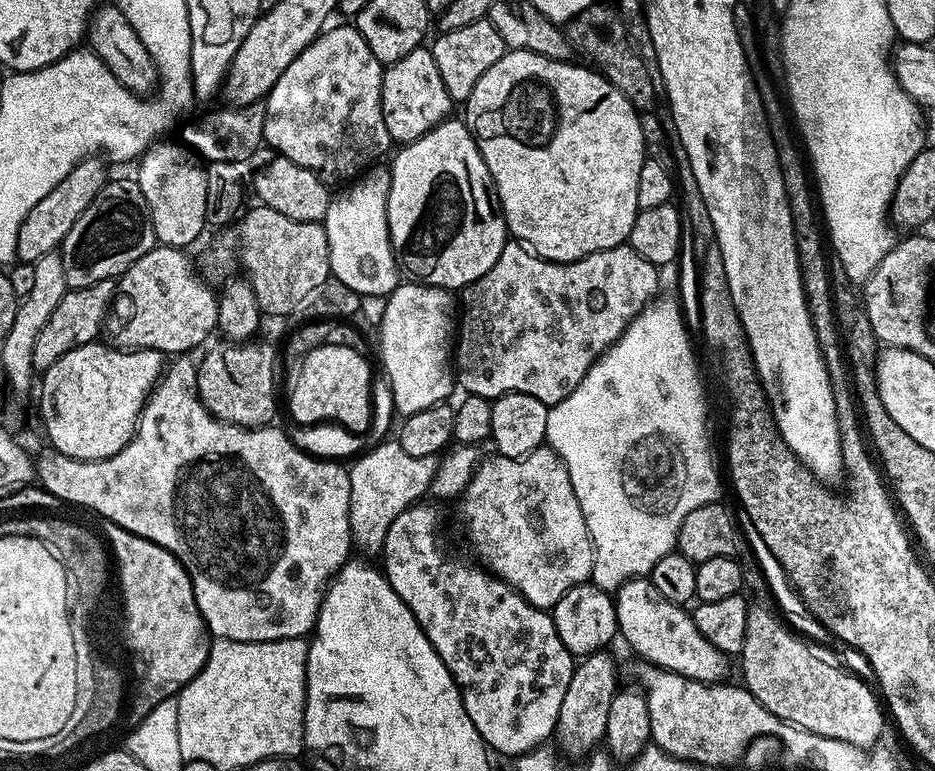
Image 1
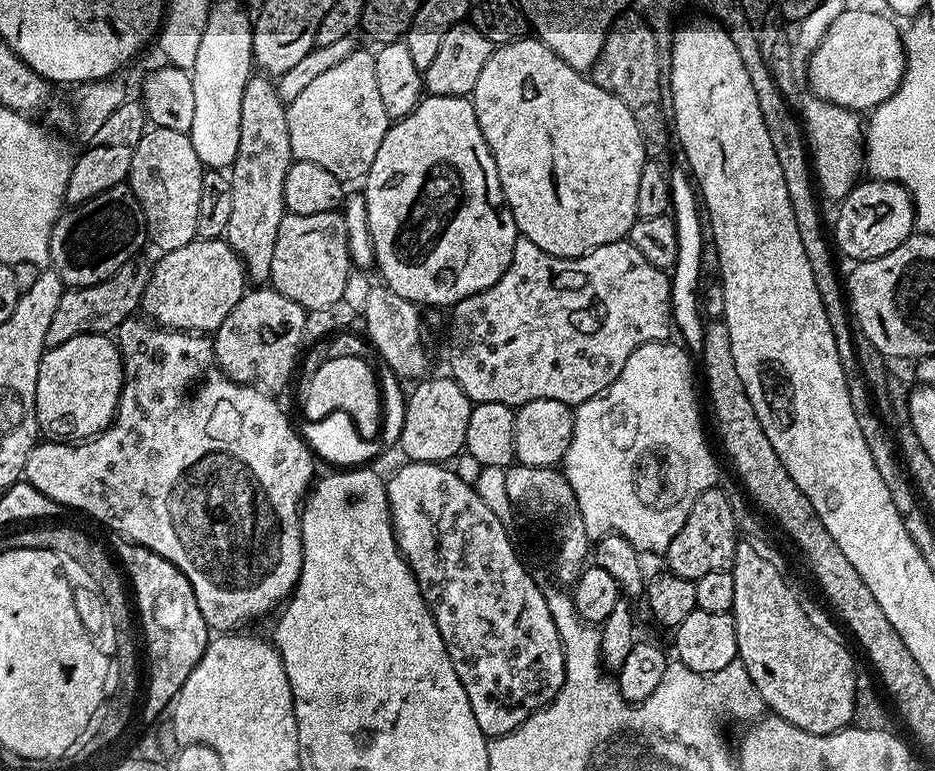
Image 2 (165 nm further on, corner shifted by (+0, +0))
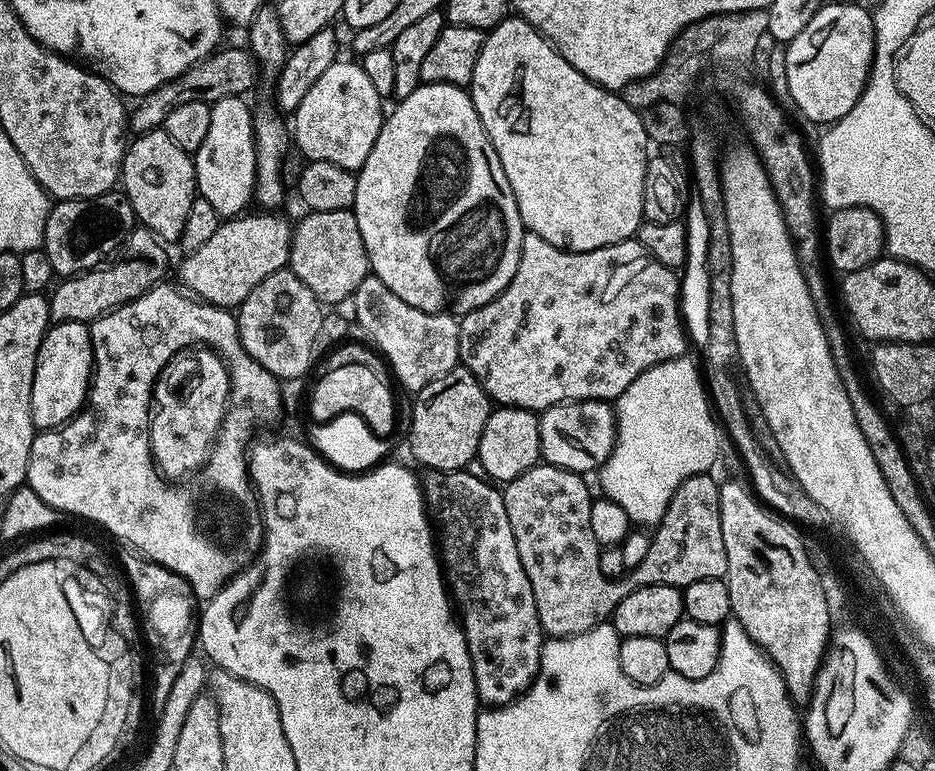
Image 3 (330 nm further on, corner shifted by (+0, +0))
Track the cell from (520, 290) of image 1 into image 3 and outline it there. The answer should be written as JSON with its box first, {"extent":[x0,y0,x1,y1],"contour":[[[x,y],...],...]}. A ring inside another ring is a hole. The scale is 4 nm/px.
{"extent":[459,231,690,410],"contour":[[[525,231],[518,270],[514,278],[510,278],[508,285],[486,306],[475,308],[473,312],[465,312],[459,317],[460,364],[471,370],[474,378],[478,378],[478,382],[486,390],[486,394],[500,406],[543,410],[555,404],[582,400],[612,402],[624,393],[626,386],[630,386],[634,378],[638,378],[638,374],[650,370],[650,366],[673,360],[689,351],[690,341],[680,313],[680,294],[681,281],[677,273],[662,262],[656,261],[636,238],[589,252],[568,252],[565,248],[556,248],[550,242],[538,238],[538,234]]]}

